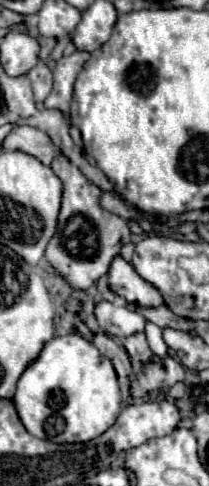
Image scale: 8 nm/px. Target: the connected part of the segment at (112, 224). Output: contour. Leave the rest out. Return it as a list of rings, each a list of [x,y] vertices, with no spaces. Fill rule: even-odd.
[[[58,155],[52,163],[52,171],[64,183],[64,195],[58,217],[58,229],[46,247],[46,259],[52,267],[60,271],[60,275],[64,275],[64,279],[72,287],[88,289],[92,283],[96,283],[102,275],[108,273],[108,267],[112,259],[120,253],[122,243],[130,241],[130,229],[122,217],[100,207],[98,199],[102,191],[92,185],[80,173],[80,169],[70,163],[70,159]]]

